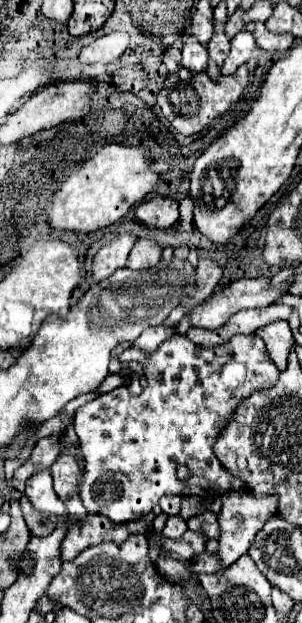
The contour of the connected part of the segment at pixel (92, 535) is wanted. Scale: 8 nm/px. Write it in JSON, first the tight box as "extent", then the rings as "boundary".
{"extent":[62,513,154,561],"boundary":[[[150,513],[148,517],[150,519],[142,517],[140,521],[128,521],[128,523],[124,521],[120,525],[100,515],[88,515],[82,525],[72,521],[72,517],[66,517],[68,533],[66,533],[66,539],[62,541],[62,561],[74,561],[90,545],[100,545],[104,541],[122,543],[134,533],[144,533],[144,535],[150,533],[154,515]]]}

